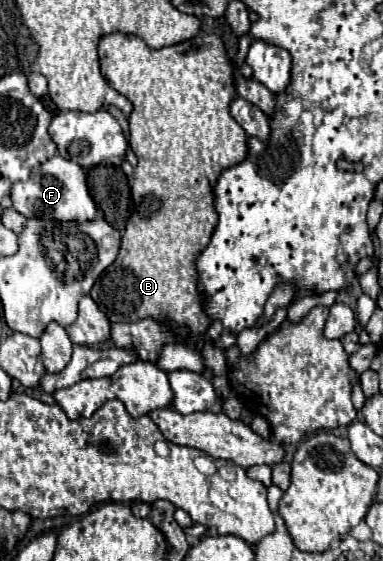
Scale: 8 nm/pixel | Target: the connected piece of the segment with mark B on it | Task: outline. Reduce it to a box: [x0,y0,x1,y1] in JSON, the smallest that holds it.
[97,32,249,400]

